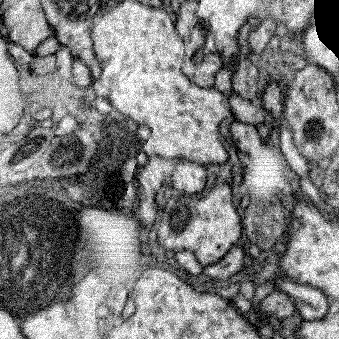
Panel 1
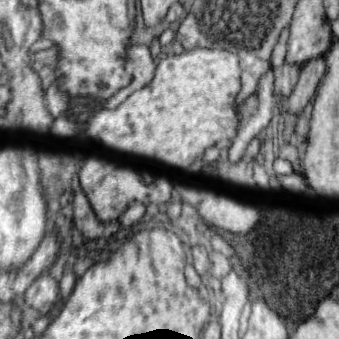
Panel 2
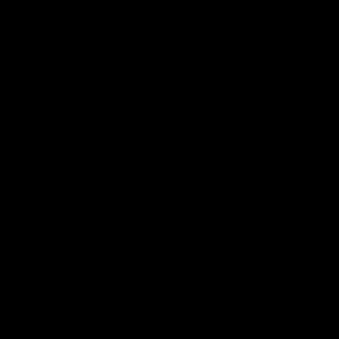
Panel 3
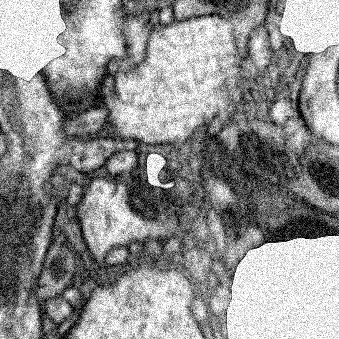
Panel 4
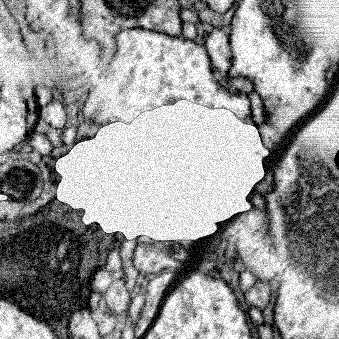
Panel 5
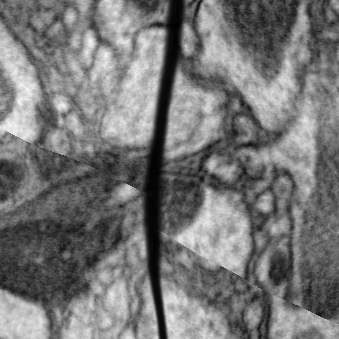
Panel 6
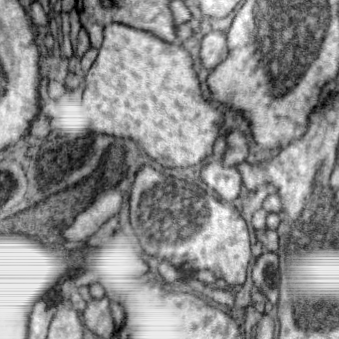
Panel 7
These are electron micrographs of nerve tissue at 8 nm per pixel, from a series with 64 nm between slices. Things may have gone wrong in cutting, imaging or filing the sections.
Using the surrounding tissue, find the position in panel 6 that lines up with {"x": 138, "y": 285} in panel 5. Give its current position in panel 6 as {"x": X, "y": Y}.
{"x": 139, "y": 282}

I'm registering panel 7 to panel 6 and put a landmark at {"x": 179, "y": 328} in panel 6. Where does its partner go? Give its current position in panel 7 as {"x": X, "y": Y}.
{"x": 194, "y": 337}

